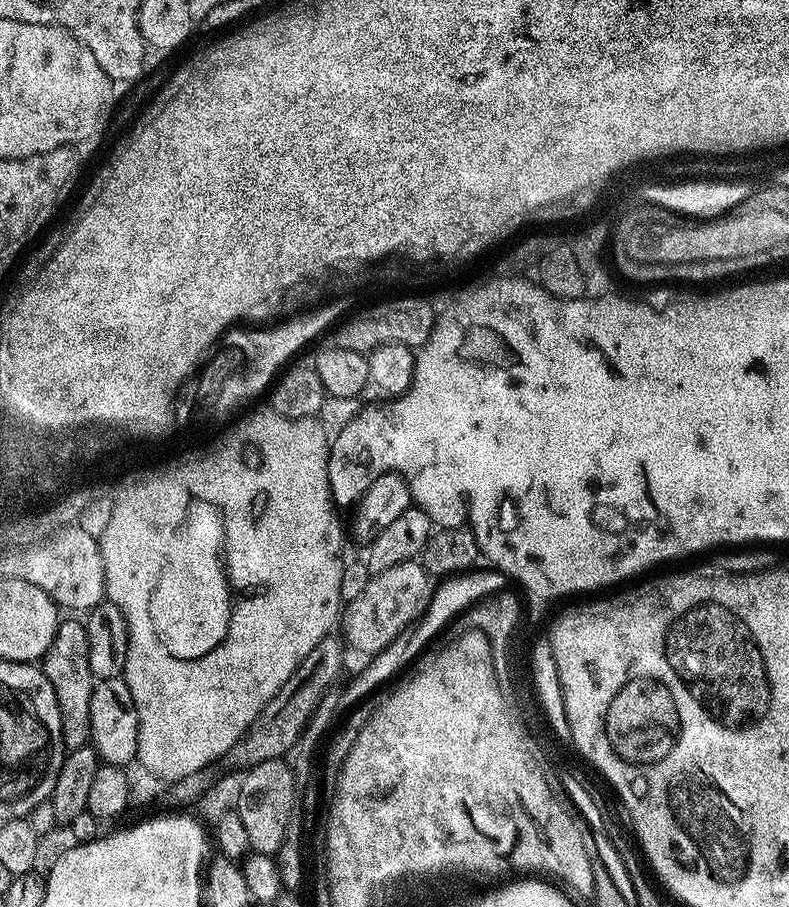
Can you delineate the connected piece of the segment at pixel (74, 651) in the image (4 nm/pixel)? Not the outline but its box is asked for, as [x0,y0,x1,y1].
[42,619,94,750]

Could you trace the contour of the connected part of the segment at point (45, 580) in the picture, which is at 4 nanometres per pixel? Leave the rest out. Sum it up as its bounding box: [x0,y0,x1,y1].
[25,531,105,611]

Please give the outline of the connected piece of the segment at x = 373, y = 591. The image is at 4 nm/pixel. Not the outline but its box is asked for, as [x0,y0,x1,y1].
[342,559,434,658]

